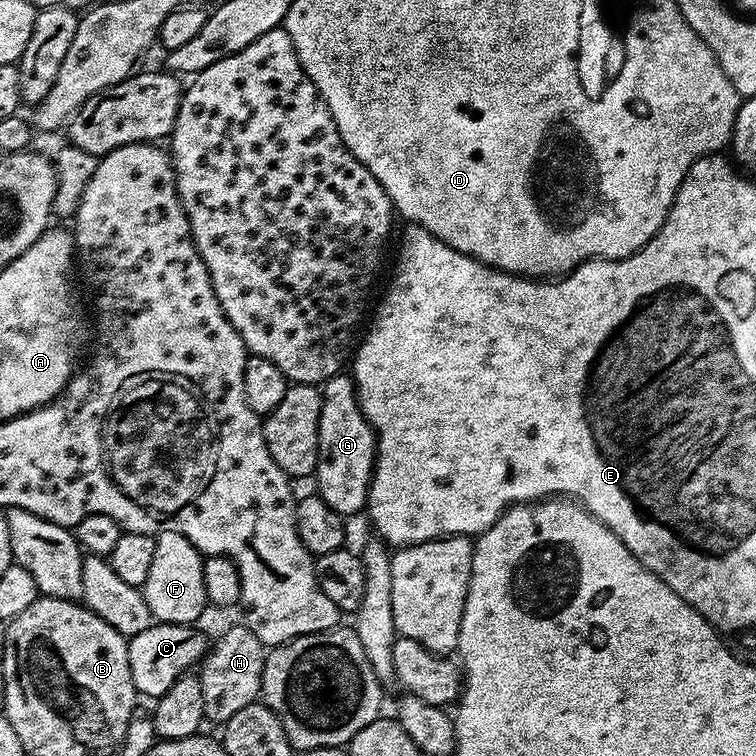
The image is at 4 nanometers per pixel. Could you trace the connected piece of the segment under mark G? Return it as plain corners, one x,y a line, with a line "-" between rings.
351,375
331,376
322,385
322,414
318,422
318,442
320,453
316,463
314,481
315,491
320,499
342,517
351,518
365,511
368,503
368,491
372,485
372,469
376,467
376,434
368,419
362,414
360,404
356,400
356,383

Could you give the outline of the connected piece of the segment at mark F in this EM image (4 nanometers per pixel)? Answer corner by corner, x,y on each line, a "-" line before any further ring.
161,531
156,536
154,562
142,589
153,621
161,624
195,625
206,609
206,590
202,582
204,560
200,552
181,532

